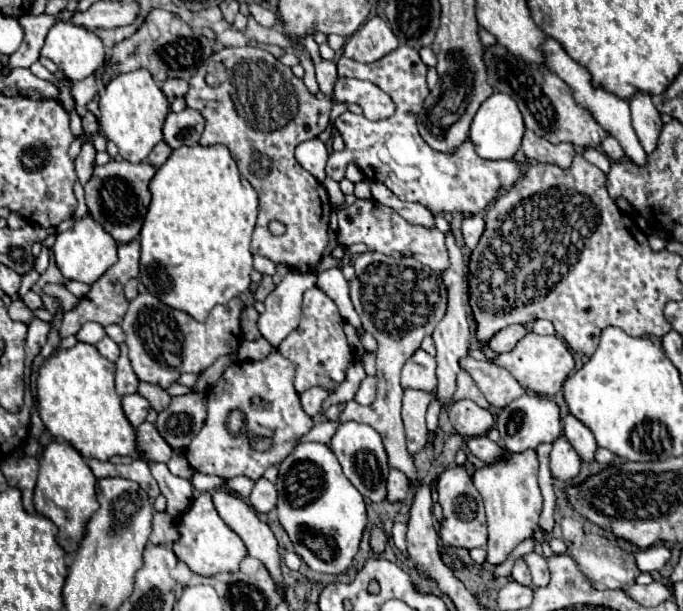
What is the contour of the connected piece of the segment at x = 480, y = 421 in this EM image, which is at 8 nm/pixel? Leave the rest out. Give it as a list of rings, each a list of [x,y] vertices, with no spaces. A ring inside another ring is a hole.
[[[464,399],[450,405],[450,423],[462,437],[478,437],[490,431],[494,417],[488,409],[482,409],[474,401]]]

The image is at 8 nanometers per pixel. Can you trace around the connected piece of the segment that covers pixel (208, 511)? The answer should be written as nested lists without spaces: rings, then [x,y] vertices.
[[[200,493],[192,501],[190,509],[180,517],[176,529],[178,529],[178,539],[174,541],[176,557],[202,577],[212,577],[222,571],[238,571],[240,561],[248,555],[242,539],[220,519],[210,493]]]

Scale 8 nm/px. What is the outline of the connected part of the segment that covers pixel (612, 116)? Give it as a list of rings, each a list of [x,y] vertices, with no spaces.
[[[546,37],[546,41],[540,45],[540,51],[542,51],[542,55],[544,55],[546,67],[552,69],[552,71],[572,89],[572,95],[574,95],[576,105],[580,105],[582,109],[588,109],[590,115],[596,119],[596,123],[600,123],[602,129],[606,129],[612,137],[618,139],[618,143],[622,145],[626,157],[630,157],[632,163],[636,163],[636,165],[646,165],[648,155],[646,155],[646,151],[642,149],[642,145],[640,145],[640,141],[638,141],[638,137],[636,137],[636,133],[634,133],[634,129],[632,129],[628,101],[624,101],[624,99],[616,97],[616,95],[604,91],[602,87],[594,87],[588,69],[584,69],[584,67],[578,65],[572,57],[568,57],[568,53],[562,49],[562,45],[560,45],[556,39]]]

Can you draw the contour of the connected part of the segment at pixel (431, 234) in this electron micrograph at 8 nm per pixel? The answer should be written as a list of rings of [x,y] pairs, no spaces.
[[[358,199],[356,203],[338,211],[338,245],[350,247],[354,243],[364,243],[368,251],[378,251],[390,257],[414,257],[422,265],[428,265],[434,271],[444,271],[448,263],[448,251],[444,245],[444,233],[436,227],[424,229],[422,225],[412,225],[404,221],[394,209],[380,205],[374,199]]]

